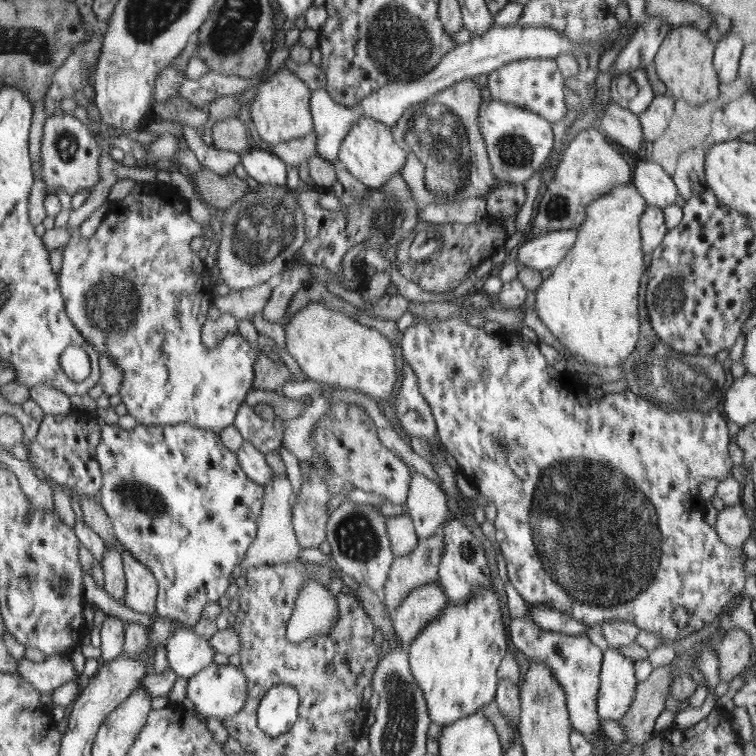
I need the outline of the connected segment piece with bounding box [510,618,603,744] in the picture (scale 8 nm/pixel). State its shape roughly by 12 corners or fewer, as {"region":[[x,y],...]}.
{"region":[[528,618],[510,622],[512,644],[552,670],[574,732],[600,739],[603,652]]}

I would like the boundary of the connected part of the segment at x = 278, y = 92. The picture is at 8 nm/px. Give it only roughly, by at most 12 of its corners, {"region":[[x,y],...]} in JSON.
{"region":[[286,68],[249,108],[264,147],[315,128],[308,85]]}

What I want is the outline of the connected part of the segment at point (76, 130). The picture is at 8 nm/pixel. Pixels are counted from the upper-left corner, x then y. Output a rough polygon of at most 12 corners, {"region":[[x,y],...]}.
{"region":[[73,114],[43,126],[44,194],[100,182],[102,147]]}

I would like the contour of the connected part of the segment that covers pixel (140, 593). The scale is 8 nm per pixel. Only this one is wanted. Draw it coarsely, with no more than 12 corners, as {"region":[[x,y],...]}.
{"region":[[121,548],[124,602],[152,616],[159,594],[155,575]]}

